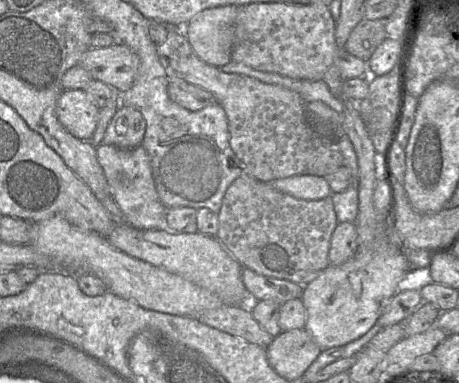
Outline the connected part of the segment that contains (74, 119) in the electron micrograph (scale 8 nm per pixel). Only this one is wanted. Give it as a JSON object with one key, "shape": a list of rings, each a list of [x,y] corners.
{"shape":[[[83,89],[63,90],[57,101],[57,117],[74,137],[90,141],[98,122],[99,107]]]}

